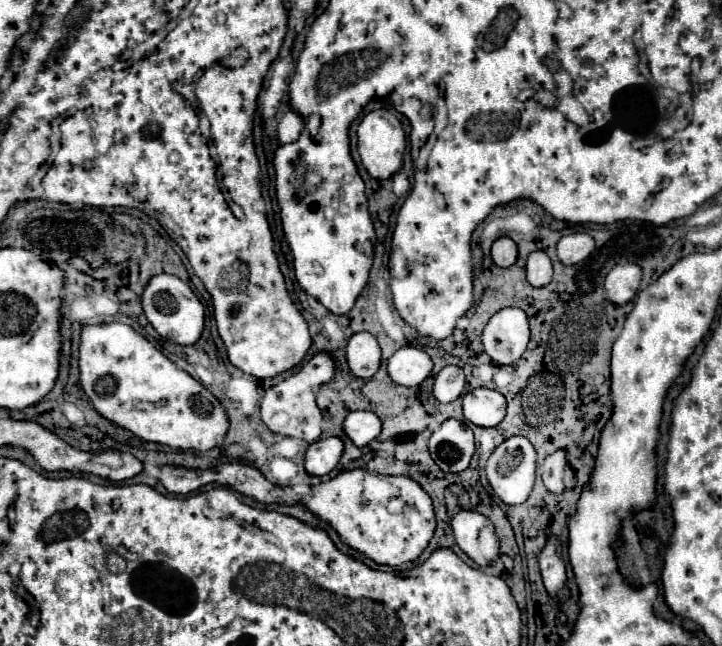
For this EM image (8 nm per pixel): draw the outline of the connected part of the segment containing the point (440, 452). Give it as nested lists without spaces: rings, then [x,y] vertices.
[[[446,419],[430,437],[430,455],[436,465],[446,473],[460,473],[470,465],[474,455],[472,429],[456,419]]]

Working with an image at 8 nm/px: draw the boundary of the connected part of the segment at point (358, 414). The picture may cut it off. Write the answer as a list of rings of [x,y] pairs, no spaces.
[[[352,411],[344,421],[344,431],[356,447],[364,447],[380,435],[382,421],[374,411]]]

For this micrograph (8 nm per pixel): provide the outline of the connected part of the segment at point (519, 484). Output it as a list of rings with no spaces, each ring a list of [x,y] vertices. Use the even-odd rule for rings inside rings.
[[[510,437],[502,445],[494,449],[486,463],[486,477],[494,489],[494,493],[506,503],[506,505],[520,505],[528,499],[534,479],[536,479],[536,449],[526,437]]]

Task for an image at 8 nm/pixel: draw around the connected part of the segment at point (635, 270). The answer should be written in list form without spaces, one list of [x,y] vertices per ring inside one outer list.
[[[634,263],[616,265],[606,275],[606,281],[604,281],[610,301],[616,305],[628,303],[636,295],[638,287],[640,287],[640,279],[642,279],[642,269],[638,265],[634,265]]]

